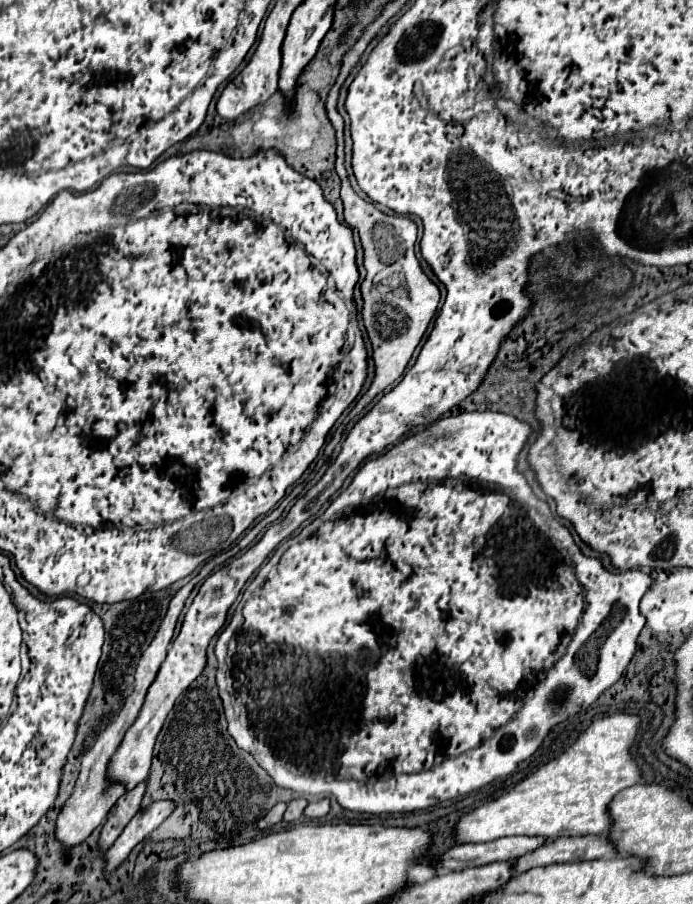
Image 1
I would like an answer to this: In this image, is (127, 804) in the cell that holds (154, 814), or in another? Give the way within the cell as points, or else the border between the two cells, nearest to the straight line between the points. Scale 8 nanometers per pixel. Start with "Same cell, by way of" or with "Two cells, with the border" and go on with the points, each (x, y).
Two cells, with the border (104, 853), (108, 852), (108, 849), (114, 845), (116, 839), (122, 834), (124, 827), (142, 807)

